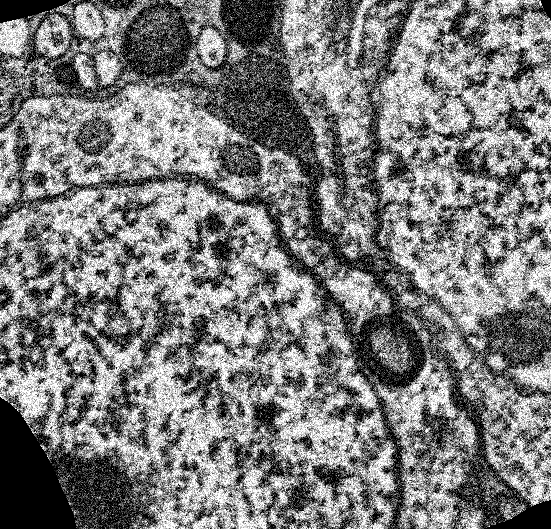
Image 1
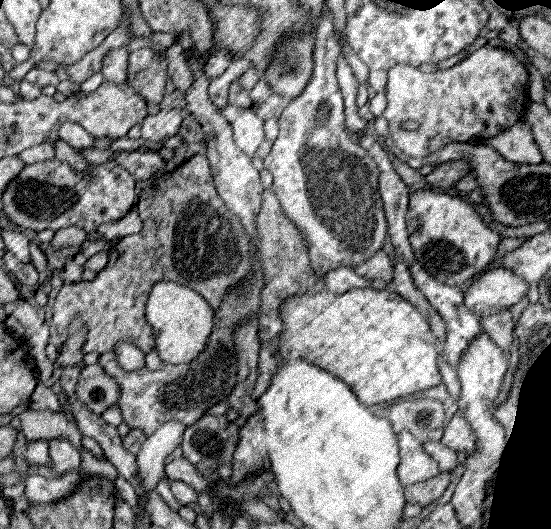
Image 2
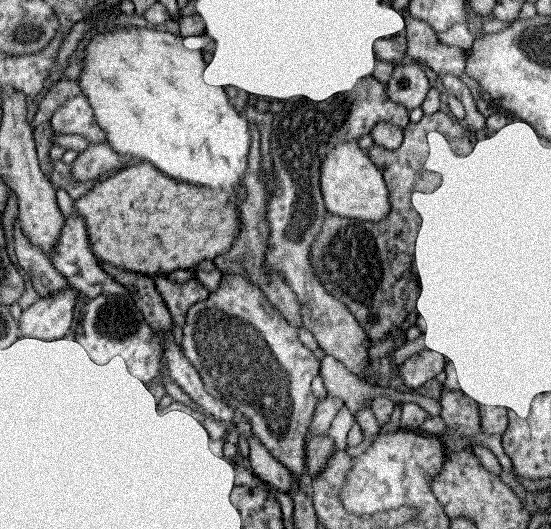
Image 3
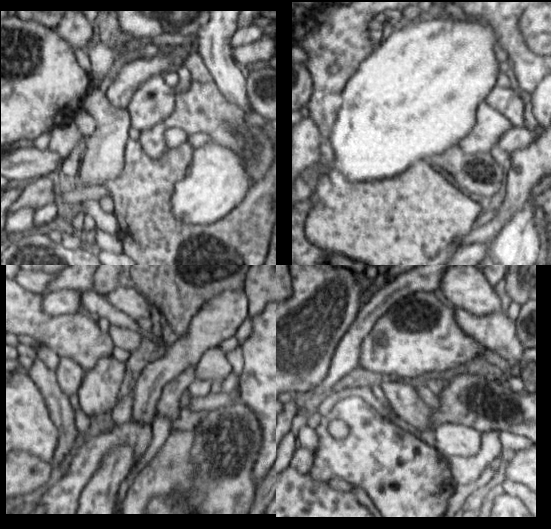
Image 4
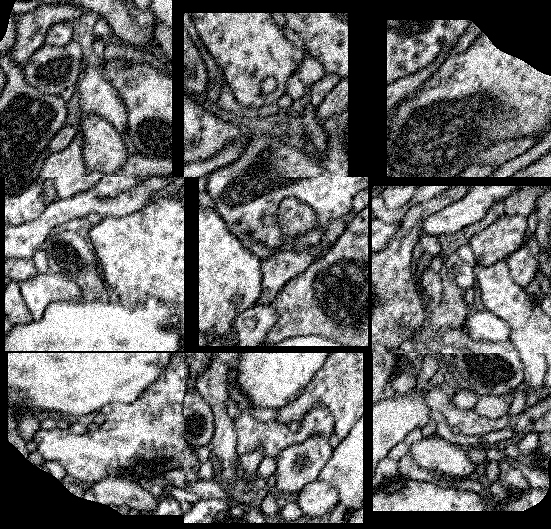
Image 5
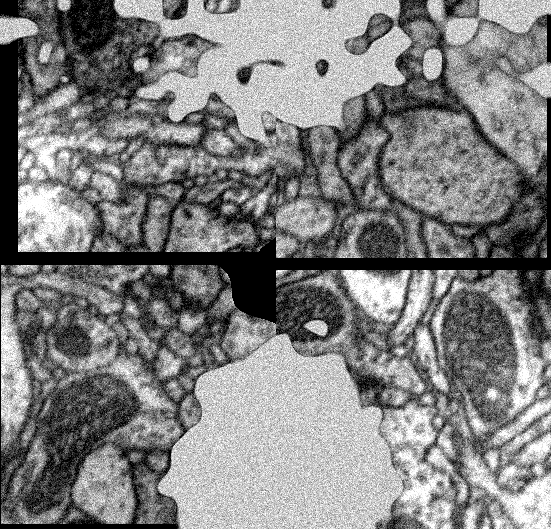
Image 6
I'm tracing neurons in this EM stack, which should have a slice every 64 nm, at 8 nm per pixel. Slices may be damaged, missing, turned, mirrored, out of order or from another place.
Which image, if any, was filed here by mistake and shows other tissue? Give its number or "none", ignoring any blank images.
1

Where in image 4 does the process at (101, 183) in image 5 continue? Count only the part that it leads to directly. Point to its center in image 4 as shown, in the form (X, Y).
(471, 258)

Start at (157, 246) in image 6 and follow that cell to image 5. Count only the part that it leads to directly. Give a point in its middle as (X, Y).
(522, 266)

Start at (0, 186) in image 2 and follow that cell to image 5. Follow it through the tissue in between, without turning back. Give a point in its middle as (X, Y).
(531, 354)

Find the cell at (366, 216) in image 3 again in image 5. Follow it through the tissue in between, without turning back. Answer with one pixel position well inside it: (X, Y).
(273, 371)

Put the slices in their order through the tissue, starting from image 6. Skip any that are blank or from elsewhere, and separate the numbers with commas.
6, 3, 2, 4, 5

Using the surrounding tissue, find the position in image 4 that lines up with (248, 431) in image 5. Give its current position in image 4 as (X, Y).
(217, 111)

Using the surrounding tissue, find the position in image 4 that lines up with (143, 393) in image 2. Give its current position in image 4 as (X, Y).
(193, 112)

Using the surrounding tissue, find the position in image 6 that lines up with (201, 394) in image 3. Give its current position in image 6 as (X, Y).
(431, 359)

